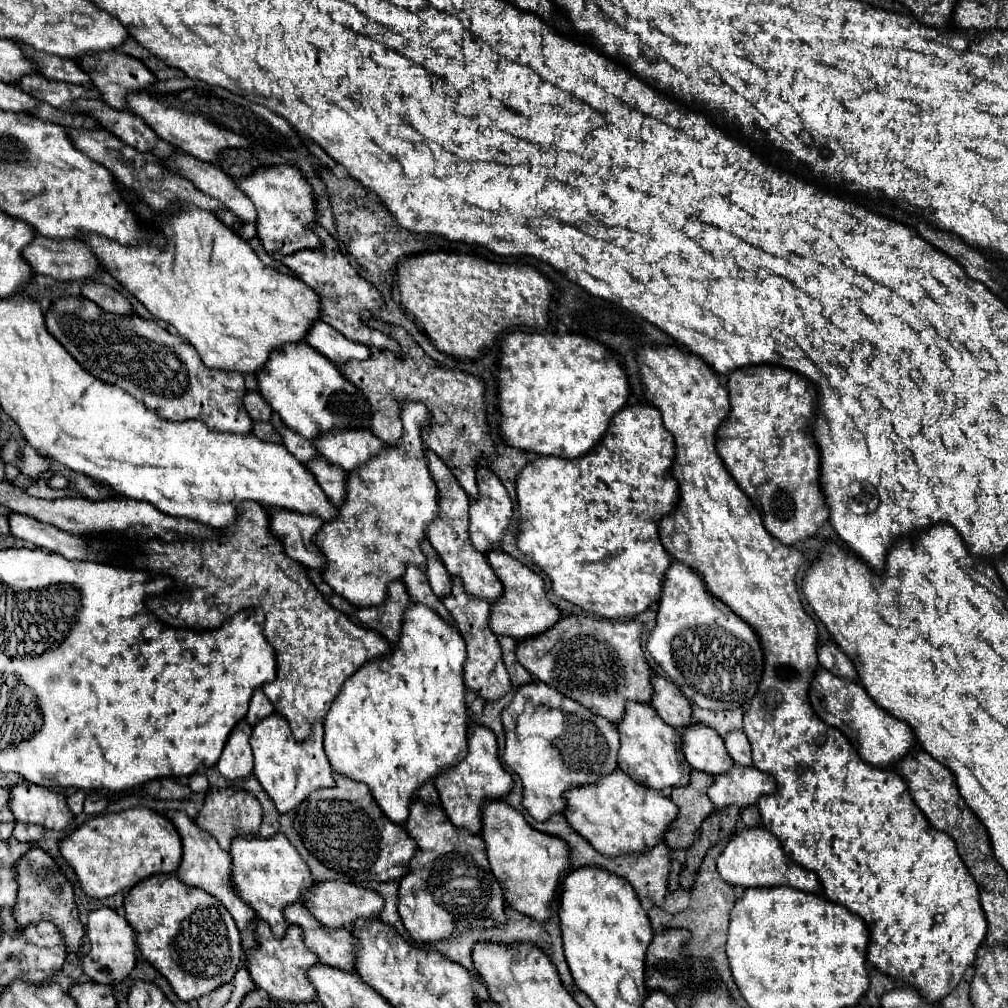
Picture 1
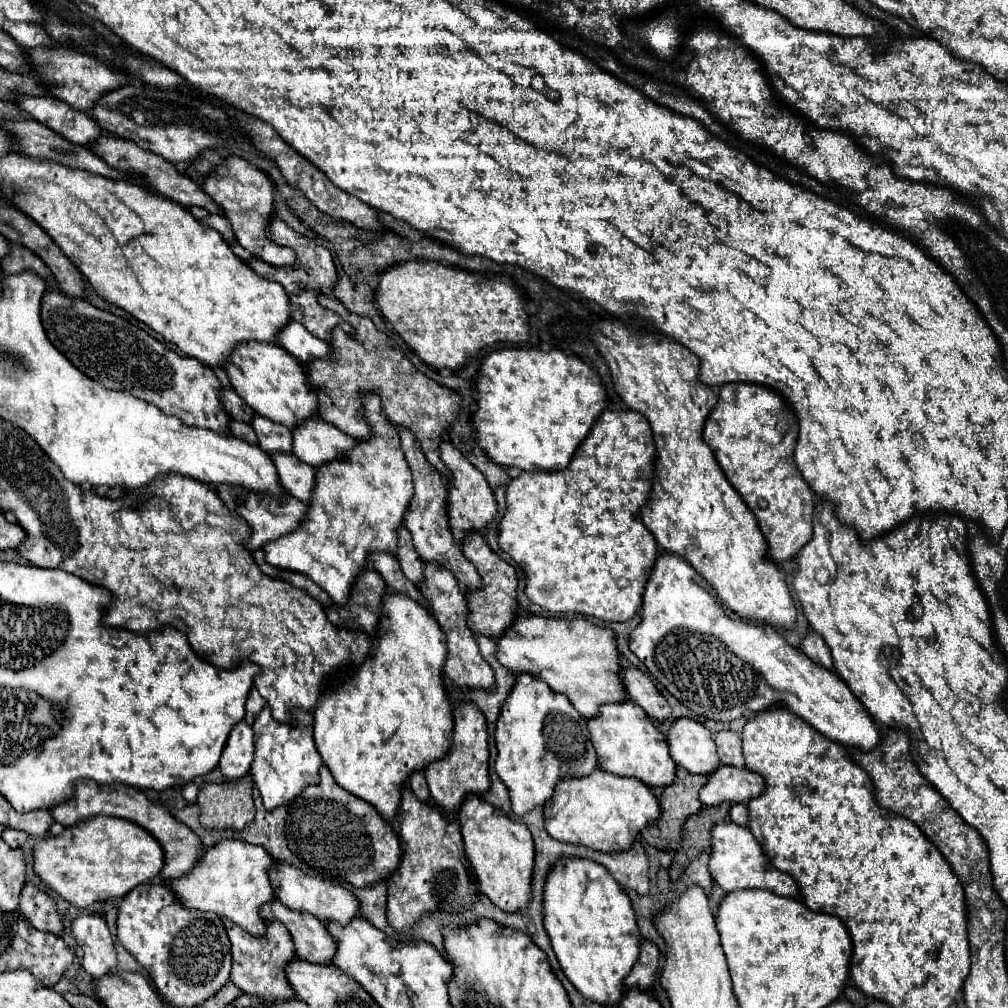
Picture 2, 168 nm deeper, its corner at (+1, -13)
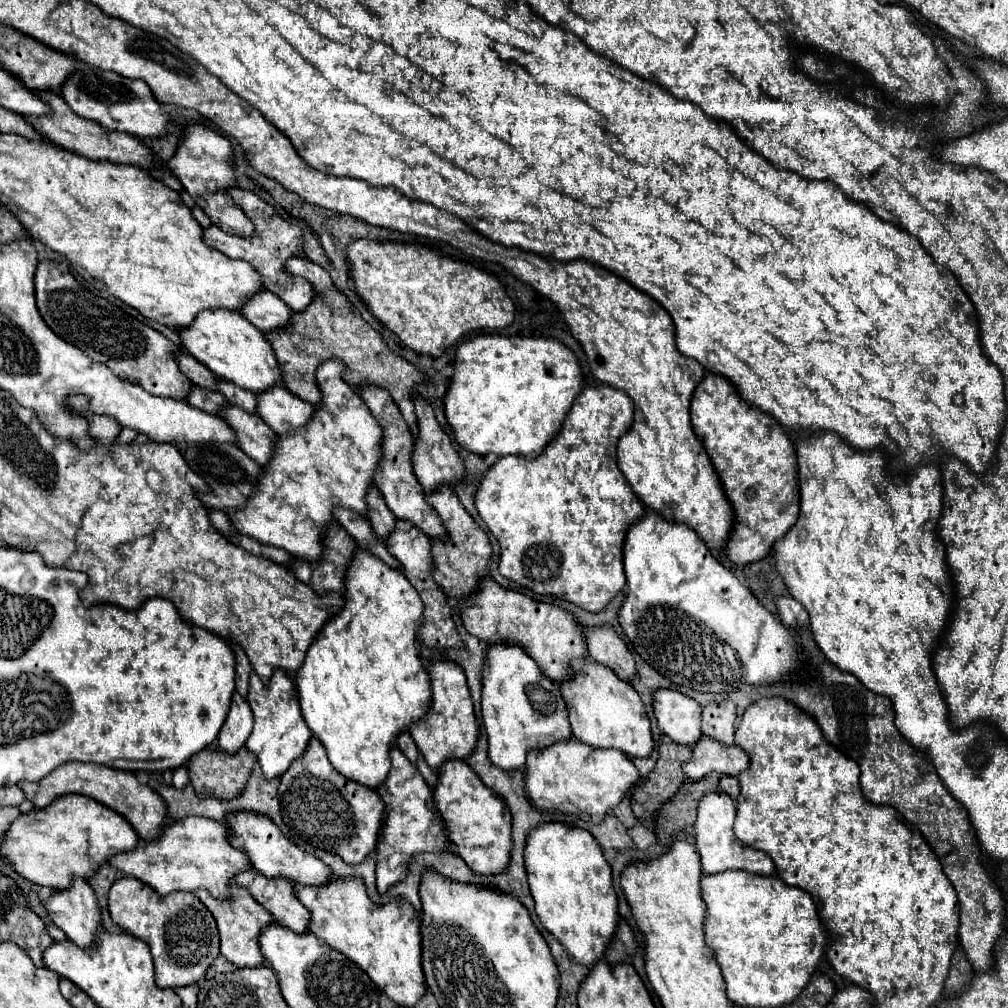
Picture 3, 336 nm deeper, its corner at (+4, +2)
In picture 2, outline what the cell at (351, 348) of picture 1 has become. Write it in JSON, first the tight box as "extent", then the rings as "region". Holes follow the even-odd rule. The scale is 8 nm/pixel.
{"extent":[276,319,330,363],"region":[[[292,319],[286,323],[286,327],[282,327],[276,341],[300,363],[308,363],[310,359],[330,355],[330,345],[326,341],[314,339],[314,335],[310,335],[306,327],[302,327],[302,323],[294,323]]]}

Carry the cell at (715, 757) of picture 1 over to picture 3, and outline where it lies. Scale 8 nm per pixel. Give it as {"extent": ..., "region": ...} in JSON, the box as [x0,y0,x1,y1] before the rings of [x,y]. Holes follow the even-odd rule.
{"extent":[653,690,703,744],"region":[[[657,690],[653,694],[653,702],[659,730],[665,736],[677,744],[697,744],[697,740],[703,736],[701,706],[693,698],[677,690]]]}

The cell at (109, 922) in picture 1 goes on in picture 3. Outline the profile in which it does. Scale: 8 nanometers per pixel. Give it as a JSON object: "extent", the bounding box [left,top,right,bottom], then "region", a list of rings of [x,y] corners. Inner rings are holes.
{"extent":[47,880,103,948],"region":[[[73,880],[69,890],[61,890],[47,900],[47,910],[53,924],[79,948],[95,946],[103,920],[99,900],[87,880]]]}

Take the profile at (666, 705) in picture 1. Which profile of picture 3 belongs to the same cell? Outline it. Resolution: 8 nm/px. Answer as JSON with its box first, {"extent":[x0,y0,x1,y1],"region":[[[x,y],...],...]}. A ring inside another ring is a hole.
{"extent":[585,628,637,682],"region":[[[589,628],[585,630],[585,638],[591,660],[611,668],[621,680],[631,682],[631,676],[637,672],[635,660],[613,628]]]}

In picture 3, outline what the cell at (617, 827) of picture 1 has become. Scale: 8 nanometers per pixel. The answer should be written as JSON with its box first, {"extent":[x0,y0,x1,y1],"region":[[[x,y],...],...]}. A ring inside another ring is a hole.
{"extent":[525,740,641,824],"region":[[[567,740],[545,748],[543,752],[529,752],[525,792],[541,812],[563,812],[581,820],[599,824],[625,798],[625,794],[639,784],[641,776],[633,758],[617,750],[591,748],[579,740]]]}

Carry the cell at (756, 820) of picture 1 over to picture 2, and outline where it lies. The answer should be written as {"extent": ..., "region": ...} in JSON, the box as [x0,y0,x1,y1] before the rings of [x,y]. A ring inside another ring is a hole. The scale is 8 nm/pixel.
{"extent":[730,803,748,825],"region":[[[744,803],[732,805],[732,809],[730,809],[730,819],[732,819],[734,823],[746,825],[746,823],[748,823],[748,807],[746,807]]]}

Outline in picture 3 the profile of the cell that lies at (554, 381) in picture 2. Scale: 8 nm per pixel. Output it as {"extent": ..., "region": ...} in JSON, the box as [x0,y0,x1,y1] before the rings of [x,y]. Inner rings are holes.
{"extent":[445,334,583,456],"region":[[[501,334],[473,336],[459,344],[453,366],[455,374],[445,396],[447,422],[451,424],[457,442],[479,456],[539,456],[545,444],[557,436],[567,412],[571,410],[571,404],[583,390],[583,372],[575,352],[553,338],[523,338]]]}

